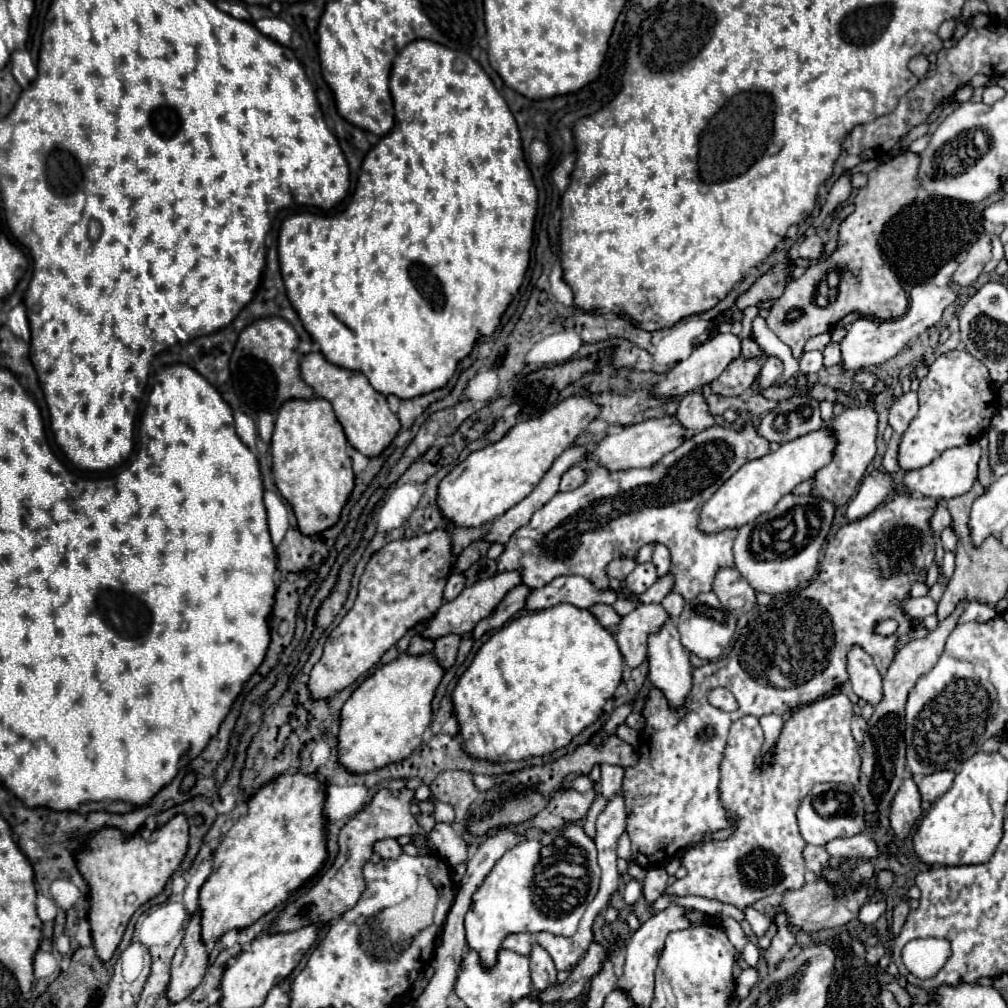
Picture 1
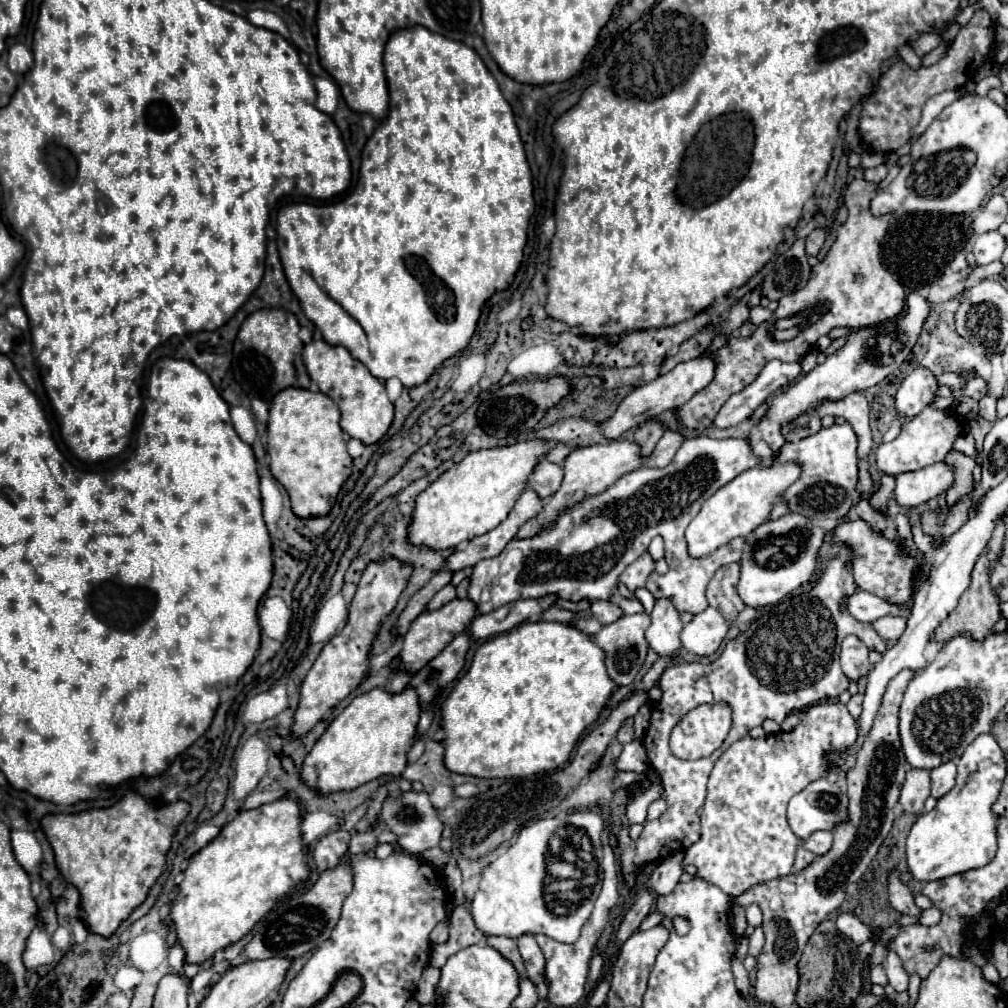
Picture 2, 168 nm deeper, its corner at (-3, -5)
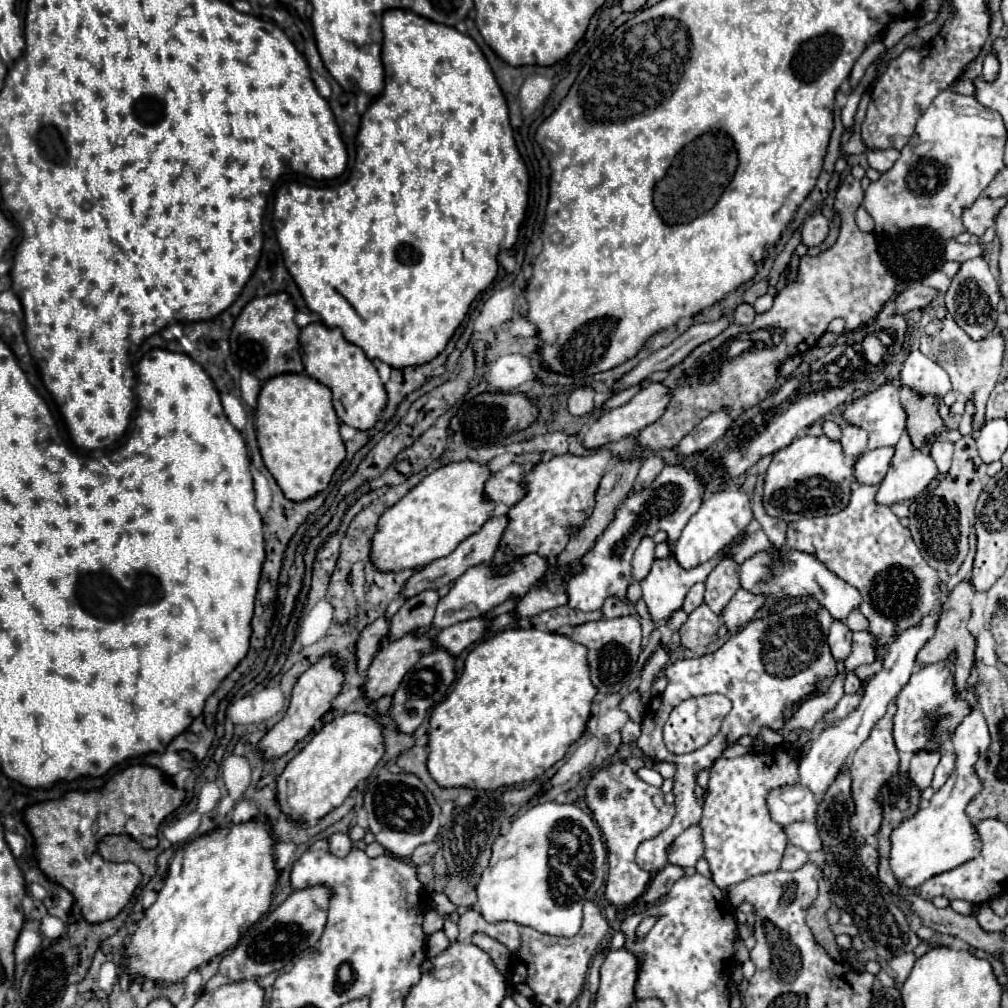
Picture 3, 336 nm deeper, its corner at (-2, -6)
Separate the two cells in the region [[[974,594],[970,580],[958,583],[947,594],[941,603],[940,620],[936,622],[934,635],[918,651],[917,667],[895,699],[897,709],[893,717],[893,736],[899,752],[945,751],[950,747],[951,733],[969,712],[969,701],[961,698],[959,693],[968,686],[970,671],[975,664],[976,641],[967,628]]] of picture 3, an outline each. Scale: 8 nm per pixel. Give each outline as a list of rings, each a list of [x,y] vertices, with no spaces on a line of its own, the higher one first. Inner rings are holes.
[[[970,580],[958,583],[958,585],[950,591],[950,594],[947,594],[947,598],[941,603],[942,609],[939,610],[940,620],[936,622],[934,635],[932,635],[931,639],[928,639],[926,644],[921,647],[916,655],[917,667],[944,662],[954,655],[953,677],[954,688],[957,694],[962,693],[962,691],[966,689],[966,686],[968,686],[970,671],[972,671],[975,664],[974,650],[976,648],[976,641],[967,628],[974,594],[975,591]]]
[[[953,655],[944,662],[916,667],[906,686],[898,693],[893,736],[899,752],[915,754],[920,750],[945,751],[950,747],[951,733],[969,712],[969,701],[961,698],[954,688],[954,658]]]

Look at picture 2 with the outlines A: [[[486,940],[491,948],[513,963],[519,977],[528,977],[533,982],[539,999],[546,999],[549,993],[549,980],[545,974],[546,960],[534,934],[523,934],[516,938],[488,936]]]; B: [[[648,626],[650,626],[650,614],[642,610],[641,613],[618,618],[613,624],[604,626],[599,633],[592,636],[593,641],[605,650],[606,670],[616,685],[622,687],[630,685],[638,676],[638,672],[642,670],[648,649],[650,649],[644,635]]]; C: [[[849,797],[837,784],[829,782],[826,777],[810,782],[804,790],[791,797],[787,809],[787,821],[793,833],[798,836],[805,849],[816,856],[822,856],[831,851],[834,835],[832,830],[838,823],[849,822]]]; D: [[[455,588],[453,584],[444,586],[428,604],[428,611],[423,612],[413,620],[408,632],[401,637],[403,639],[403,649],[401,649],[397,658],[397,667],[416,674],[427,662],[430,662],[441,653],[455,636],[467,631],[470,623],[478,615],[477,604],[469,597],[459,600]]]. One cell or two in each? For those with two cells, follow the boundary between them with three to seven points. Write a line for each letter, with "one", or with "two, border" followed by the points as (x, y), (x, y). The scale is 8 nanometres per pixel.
A: two, border (516, 938), (518, 952), (522, 958), (526, 976)
B: one
C: two, border (831, 831), (817, 830), (801, 842)
D: two, border (456, 599), (436, 609), (428, 610)

